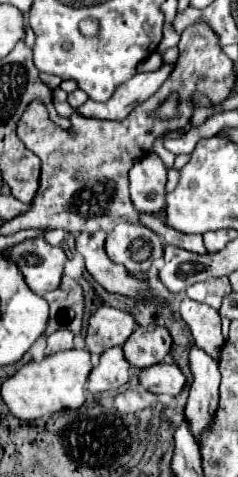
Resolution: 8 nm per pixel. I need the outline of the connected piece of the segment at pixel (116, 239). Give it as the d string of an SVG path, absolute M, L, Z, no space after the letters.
M119 225L117 229L113 229L109 235L107 235L107 241L105 241L105 251L109 255L111 261L115 263L121 263L125 265L133 275L145 275L149 271L149 265L151 263L137 263L131 259L131 255L127 253L127 241L139 237L139 225Z

